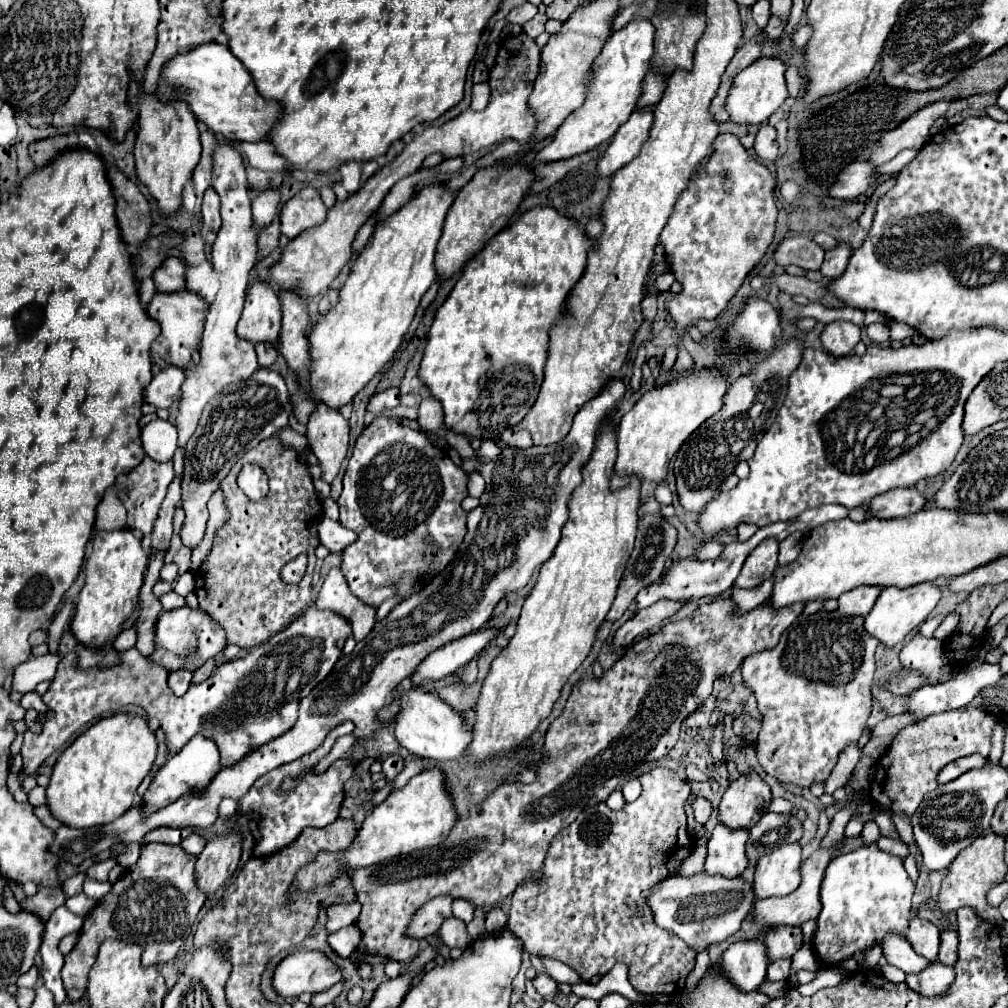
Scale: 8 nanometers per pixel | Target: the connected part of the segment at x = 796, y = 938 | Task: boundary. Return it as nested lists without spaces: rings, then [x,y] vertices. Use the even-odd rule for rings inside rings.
[[[776,927],[764,935],[766,955],[770,963],[778,959],[790,959],[802,947],[800,927]]]

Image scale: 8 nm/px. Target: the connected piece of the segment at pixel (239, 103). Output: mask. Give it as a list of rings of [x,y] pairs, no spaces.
[[[204,43],[178,55],[164,65],[162,77],[168,79],[168,87],[158,87],[162,99],[184,99],[198,121],[204,121],[214,133],[228,141],[264,141],[284,115],[284,107],[278,105],[278,101],[264,99],[258,93],[252,75],[242,67],[242,61],[232,55],[228,45]]]

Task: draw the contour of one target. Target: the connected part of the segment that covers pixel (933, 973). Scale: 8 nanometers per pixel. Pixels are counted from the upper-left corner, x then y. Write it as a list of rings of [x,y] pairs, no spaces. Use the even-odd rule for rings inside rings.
[[[934,961],[928,969],[924,969],[920,975],[908,975],[906,985],[924,997],[940,997],[948,991],[950,983],[954,981],[954,969],[940,965]]]

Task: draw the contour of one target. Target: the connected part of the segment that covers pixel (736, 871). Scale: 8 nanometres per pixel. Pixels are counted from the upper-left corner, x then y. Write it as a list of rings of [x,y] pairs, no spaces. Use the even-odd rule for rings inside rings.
[[[716,825],[708,841],[708,857],[704,861],[704,871],[708,875],[724,875],[726,879],[740,877],[748,867],[744,855],[744,845],[748,839],[748,829],[732,831],[724,825]]]

